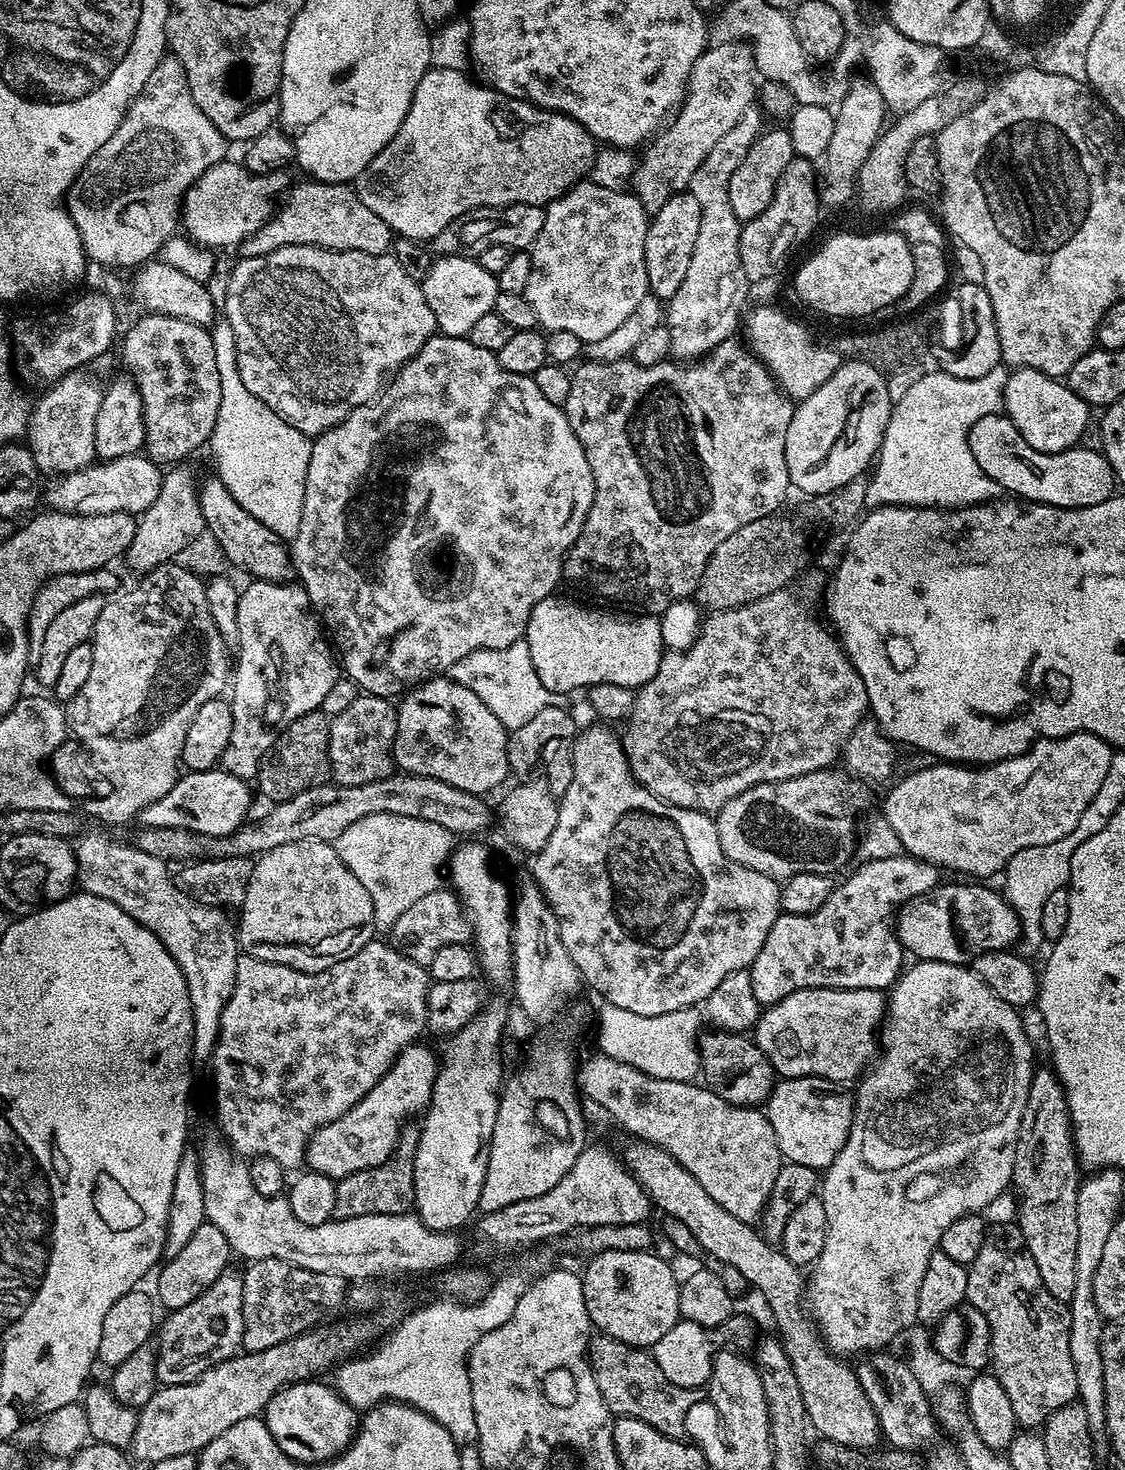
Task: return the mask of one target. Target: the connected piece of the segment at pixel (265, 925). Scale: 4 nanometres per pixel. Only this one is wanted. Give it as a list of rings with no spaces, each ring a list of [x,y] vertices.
[[[327,840],[286,842],[274,850],[263,853],[252,865],[252,873],[246,886],[244,902],[239,905],[238,912],[240,912],[240,920],[238,916],[238,944],[243,955],[253,956],[262,962],[274,962],[282,966],[290,966],[296,968],[299,972],[321,972],[354,954],[358,954],[358,950],[362,950],[362,946],[366,946],[373,940],[374,929],[376,928],[374,902],[370,898],[370,894],[366,894],[366,886],[362,886],[362,882],[358,882],[358,878],[354,878],[352,871],[344,865],[340,855],[336,853],[335,847]]]

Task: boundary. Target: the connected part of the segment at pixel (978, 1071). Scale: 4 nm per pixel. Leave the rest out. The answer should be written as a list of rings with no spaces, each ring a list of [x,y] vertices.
[[[922,960],[913,965],[913,968],[909,967],[890,989],[892,997],[889,1000],[887,997],[886,1000],[886,1019],[878,1032],[878,1044],[879,1047],[880,1044],[884,1047],[884,1053],[875,1057],[874,1067],[865,1071],[862,1079],[855,1085],[857,1088],[856,1092],[854,1091],[852,1129],[846,1138],[846,1146],[838,1150],[834,1162],[822,1176],[822,1199],[826,1206],[828,1227],[826,1246],[822,1246],[822,1254],[816,1259],[816,1263],[811,1265],[810,1275],[806,1280],[806,1304],[824,1343],[837,1354],[871,1354],[887,1349],[888,1343],[896,1335],[900,1336],[917,1323],[918,1290],[922,1290],[926,1262],[930,1254],[939,1249],[942,1234],[946,1234],[946,1226],[963,1216],[983,1213],[987,1204],[994,1203],[1007,1188],[1009,1191],[1016,1157],[1016,1136],[1020,1133],[1020,1119],[1023,1117],[1028,1091],[1031,1088],[1034,1071],[1032,1044],[1024,1033],[1024,1024],[1020,1021],[1021,1013],[1002,1002],[1002,998],[998,998],[998,994],[994,994],[994,990],[990,990],[990,986],[986,986],[983,978],[973,972],[971,967],[933,960]]]

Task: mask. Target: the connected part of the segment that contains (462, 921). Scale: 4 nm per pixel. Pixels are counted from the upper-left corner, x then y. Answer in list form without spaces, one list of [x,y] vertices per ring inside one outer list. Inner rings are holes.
[[[437,890],[418,898],[418,902],[414,902],[414,906],[410,906],[410,910],[405,910],[402,918],[398,918],[398,922],[392,924],[390,943],[406,958],[427,966],[434,954],[442,950],[442,946],[468,944],[472,940],[472,925],[464,915],[463,905],[455,891],[447,891]]]

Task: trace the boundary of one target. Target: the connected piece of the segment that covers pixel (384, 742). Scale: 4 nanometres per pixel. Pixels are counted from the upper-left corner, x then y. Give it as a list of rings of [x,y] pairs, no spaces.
[[[362,694],[354,698],[354,702],[342,714],[331,717],[330,720],[330,776],[341,788],[346,786],[366,786],[368,782],[378,782],[382,778],[393,775],[394,734],[398,730],[396,721],[396,704],[387,696],[370,696]]]

